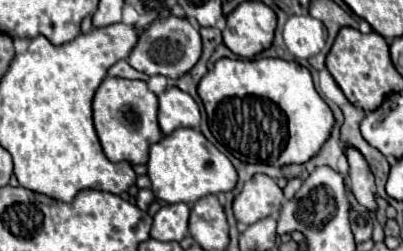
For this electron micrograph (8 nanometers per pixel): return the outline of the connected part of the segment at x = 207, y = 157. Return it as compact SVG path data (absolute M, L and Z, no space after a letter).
M177 128L169 136L163 136L149 150L149 180L155 198L175 204L175 202L195 202L201 196L233 190L237 184L237 172L229 158L221 154L199 130Z

